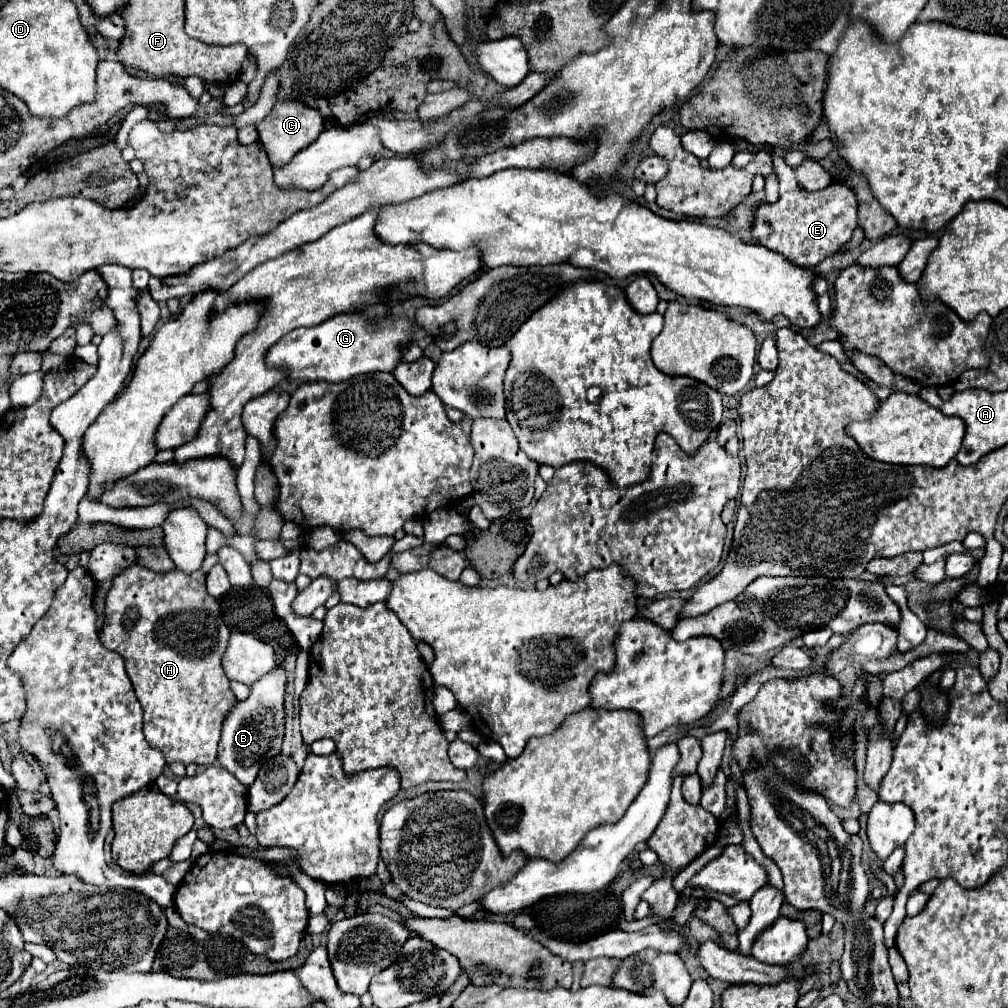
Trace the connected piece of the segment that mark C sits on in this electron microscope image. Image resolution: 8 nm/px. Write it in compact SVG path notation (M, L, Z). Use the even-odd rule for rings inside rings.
M277 102L271 110L271 114L259 122L257 126L259 132L259 142L265 146L269 160L275 166L283 166L287 164L299 150L303 150L305 146L309 146L313 140L317 140L317 136L323 132L323 116L319 110L309 108L301 102Z

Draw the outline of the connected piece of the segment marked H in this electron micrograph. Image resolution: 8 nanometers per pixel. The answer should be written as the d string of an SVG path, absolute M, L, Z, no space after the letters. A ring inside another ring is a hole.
M139 564L123 570L107 594L105 624L99 640L105 648L117 652L125 660L127 676L133 682L137 700L143 706L143 732L149 746L165 754L165 764L197 764L211 766L215 762L221 722L225 714L235 706L237 698L229 688L229 678L221 668L221 656L227 648L229 628L221 618L219 604L207 594L205 574L199 570L185 574L181 570L169 570L165 574L151 572Z

